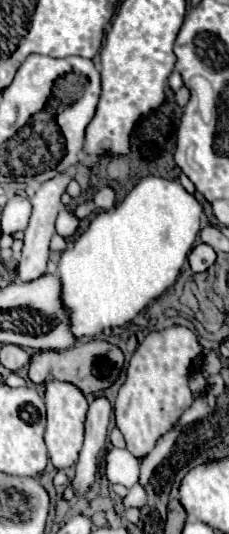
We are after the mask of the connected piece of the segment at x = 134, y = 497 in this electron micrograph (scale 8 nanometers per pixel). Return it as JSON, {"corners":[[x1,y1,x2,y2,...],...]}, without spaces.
{"corners":[[140,484,132,486,128,496,122,499,125,508,135,507,141,508,146,505,146,491]]}

